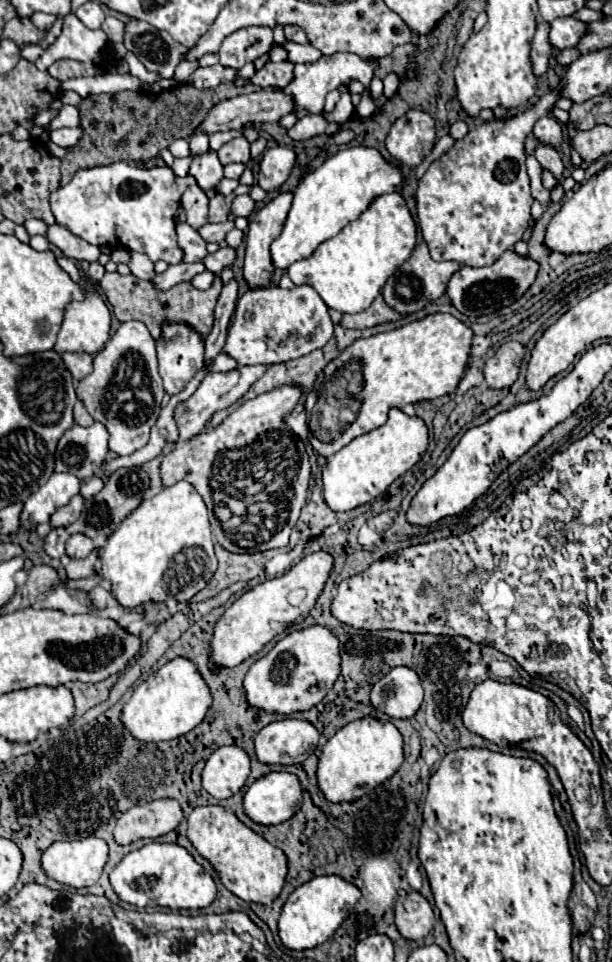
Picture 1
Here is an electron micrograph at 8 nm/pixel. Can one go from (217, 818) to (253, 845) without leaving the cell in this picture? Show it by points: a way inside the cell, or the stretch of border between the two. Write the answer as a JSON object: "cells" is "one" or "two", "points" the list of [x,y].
{"cells":"one","points":[[236,826]]}

